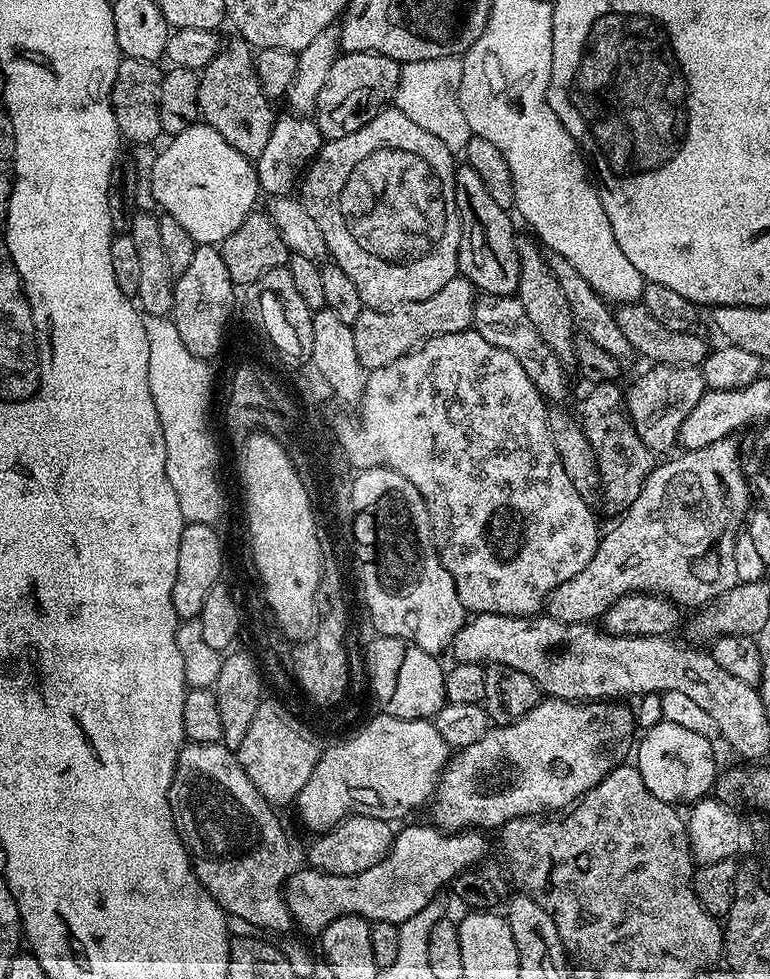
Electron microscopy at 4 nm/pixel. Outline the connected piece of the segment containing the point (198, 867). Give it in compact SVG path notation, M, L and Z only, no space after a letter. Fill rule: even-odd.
M222 742L218 744L185 743L176 759L176 769L174 770L172 785L168 791L168 801L170 802L176 832L180 836L180 841L184 844L184 847L188 849L189 856L192 857L192 866L196 870L200 885L216 899L218 906L224 909L229 917L235 918L237 916L238 919L245 920L246 923L253 924L256 928L265 928L268 932L293 931L292 915L284 901L284 885L288 883L289 876L298 867L297 861L292 861L292 844L288 841L288 836L284 833L279 818L276 817L277 809L269 804L267 800L264 800L262 794L258 794L254 782L250 782L250 778L246 778L246 770L242 770L240 759L236 757L235 751Z

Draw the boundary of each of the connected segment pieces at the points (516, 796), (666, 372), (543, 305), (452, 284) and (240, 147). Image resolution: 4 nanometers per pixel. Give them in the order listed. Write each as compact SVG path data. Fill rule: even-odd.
M544 698L517 720L489 727L478 742L459 749L445 764L434 797L435 827L441 830L496 830L514 818L556 814L575 805L581 796L616 767L624 743L637 727L633 709L624 704L627 703Z
M652 364L626 388L626 411L632 418L634 430L646 442L653 454L671 453L677 447L682 422L686 414L698 406L698 398L706 391L704 373L699 367Z
M517 239L516 253L520 269L518 270L518 286L514 295L522 302L522 310L526 310L538 334L542 334L542 342L546 342L546 346L550 346L550 350L554 350L554 354L561 360L568 362L573 359L572 345L574 343L570 305L559 288L558 278L554 276L554 271L548 265L549 257L545 253L540 253L540 250L542 251L541 245L535 239Z
M457 274L438 294L430 298L422 298L418 302L401 304L391 310L365 310L357 318L354 331L356 333L356 353L360 364L366 370L381 368L408 352L414 352L430 338L442 334L467 332L473 327L472 315L476 305L477 289Z
M233 38L229 44L227 41L199 77L198 102L203 123L218 130L218 134L238 150L238 154L247 160L257 161L266 148L278 116L276 112L272 113L273 101L264 92L260 77L256 75L252 45L239 38Z

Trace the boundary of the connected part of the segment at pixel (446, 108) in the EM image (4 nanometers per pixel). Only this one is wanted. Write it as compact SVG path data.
M443 56L438 59L422 59L405 64L400 69L399 85L396 87L394 104L410 120L444 141L455 154L461 153L472 135L465 116L461 114L459 94L462 82L463 59Z

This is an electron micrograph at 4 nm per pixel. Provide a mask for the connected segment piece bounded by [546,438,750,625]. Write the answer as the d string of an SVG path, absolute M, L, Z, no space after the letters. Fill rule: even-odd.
M732 438L719 440L718 442L714 442L710 446L706 446L705 448L699 448L698 450L694 450L693 452L689 452L687 450L681 451L679 453L681 456L673 455L671 458L668 458L668 459L673 458L673 460L668 460L668 461L665 462L665 464L664 464L664 461L657 463L656 467L653 468L651 474L646 478L646 482L642 486L642 490L638 494L638 498L634 498L634 502L632 503L632 505L629 506L629 508L625 508L622 515L619 517L619 519L617 519L617 520L620 520L620 519L621 520L618 521L617 524L614 525L613 528L609 530L609 532L608 532L608 529L607 529L607 531L605 531L603 533L603 535L601 535L600 545L598 546L598 550L594 554L594 558L590 558L590 566L586 566L586 570L582 570L582 574L574 574L574 578L570 578L566 582L562 582L562 586L558 586L548 596L547 601L546 601L547 615L552 616L556 620L560 620L562 623L567 624L567 625L570 625L570 624L586 624L586 623L589 623L589 622L596 622L596 621L599 621L601 619L601 617L603 617L604 611L606 611L606 609L609 608L611 604L613 604L614 602L618 602L618 598L622 598L623 596L628 596L632 592L651 592L653 594L659 594L661 596L667 596L669 600L675 602L677 605L683 606L685 609L687 609L686 607L688 607L688 608L692 608L691 610L696 610L696 609L699 609L701 606L707 606L707 605L715 602L715 600L719 596L721 596L722 594L726 594L726 592L728 590L730 590L731 588L733 588L733 586L735 586L738 583L741 583L740 579L738 578L738 570L734 566L734 546L736 545L736 538L737 538L737 532L738 532L738 529L736 529L736 523L738 523L739 520L740 520L740 523L741 523L741 521L743 521L745 519L746 513L749 511L750 505L748 505L748 496L749 496L749 500L750 500L750 489L749 489L749 486L748 486L748 480L747 480L747 478L744 477L744 466L743 466L743 463L742 463L742 452L739 452L739 450L736 449L736 444L735 444L734 441L735 441L735 439L732 439ZM696 528L704 536L720 536L720 537L717 538L716 544L706 545L705 548L704 548L704 552L703 552L702 549L696 548L696 540L695 540L694 537L692 537L692 535L694 535L695 532L696 532Z

